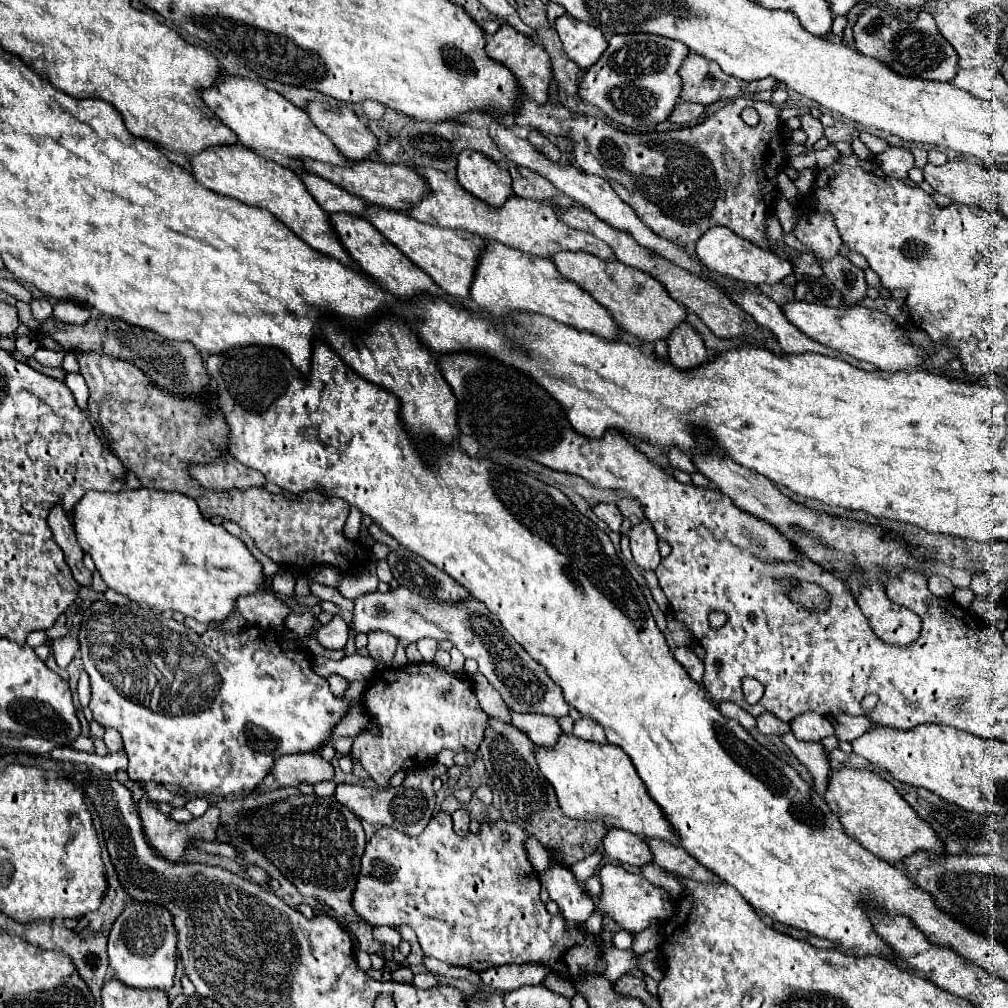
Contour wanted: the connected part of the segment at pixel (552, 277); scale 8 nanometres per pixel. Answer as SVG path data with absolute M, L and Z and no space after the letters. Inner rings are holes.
M486 241L486 251L482 253L478 267L476 267L476 277L472 283L472 299L478 303L480 309L486 309L492 313L492 317L500 321L508 321L512 311L526 311L526 313L538 313L546 315L558 323L576 327L580 331L588 331L600 337L606 337L608 341L616 341L620 335L620 327L614 321L612 313L606 311L600 303L592 299L592 295L576 283L564 279L556 265L550 263L550 259L526 255L524 251Z

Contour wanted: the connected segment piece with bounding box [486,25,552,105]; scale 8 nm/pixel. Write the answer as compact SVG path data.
M502 25L486 43L486 53L496 59L498 63L504 63L518 79L524 95L532 97L536 103L544 105L550 97L548 97L548 87L552 83L552 61L550 55L546 53L544 45L532 37L524 37L524 33L516 31L514 27Z

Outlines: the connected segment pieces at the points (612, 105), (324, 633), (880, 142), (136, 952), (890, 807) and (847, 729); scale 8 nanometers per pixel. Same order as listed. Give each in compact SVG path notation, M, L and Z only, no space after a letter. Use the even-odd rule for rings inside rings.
M614 35L598 63L586 71L580 83L580 97L600 107L610 121L626 127L666 121L680 99L682 79L678 69L688 53L690 49L684 43L660 35Z
M334 617L328 625L322 625L316 629L316 641L320 645L324 645L326 649L336 649L342 651L346 641L348 641L348 625L344 623L344 619Z
M866 131L860 133L860 139L862 139L862 141L866 143L866 147L868 147L872 153L876 153L876 155L880 155L880 153L888 147L888 143L886 143L882 137L876 137L876 135L866 133Z
M128 903L108 935L108 959L116 977L138 989L170 989L176 973L176 927L172 913L156 903Z
M842 767L832 771L826 791L826 803L840 817L848 835L858 839L868 851L878 855L880 859L900 867L902 861L916 851L928 851L934 855L944 855L944 841L928 827L916 811L900 797L900 793L884 781L880 775L872 771L858 771L850 767Z
M838 715L838 717L832 717L830 723L834 725L840 741L854 741L856 737L864 735L866 731L870 731L874 727L872 719L868 719L866 715L858 715L858 717Z

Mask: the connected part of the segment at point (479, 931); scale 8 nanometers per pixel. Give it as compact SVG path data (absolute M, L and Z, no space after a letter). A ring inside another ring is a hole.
M438 811L418 837L408 837L392 827L380 827L366 843L352 905L372 927L410 925L416 931L426 957L434 957L448 965L468 967L476 973L496 965L540 963L550 971L564 975L566 981L586 975L602 975L606 969L602 955L614 945L612 931L602 929L598 935L588 935L582 925L566 923L564 915L548 913L540 899L538 873L534 871L524 847L528 837L532 837L528 831L520 831L514 823L504 823L504 819L494 823L482 821L476 835L468 833L466 837L460 837L452 827L450 813L446 811ZM502 831L510 833L506 841L502 841Z

